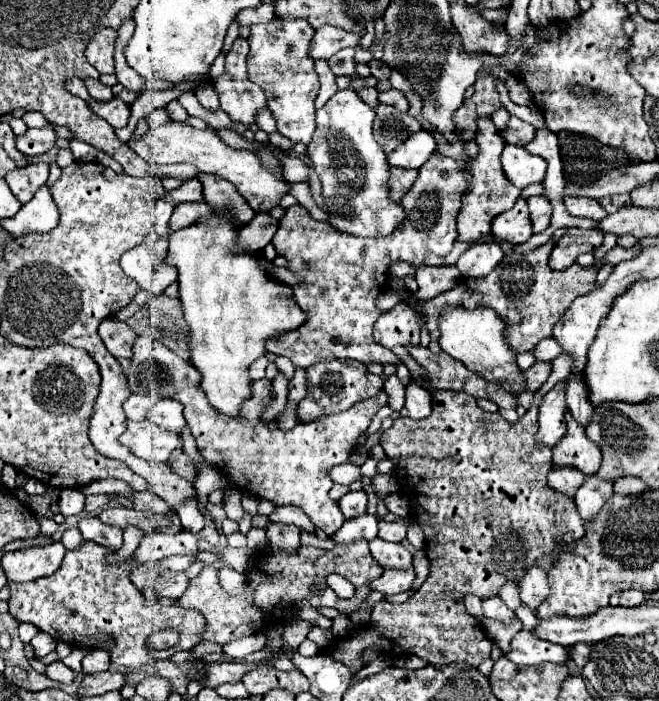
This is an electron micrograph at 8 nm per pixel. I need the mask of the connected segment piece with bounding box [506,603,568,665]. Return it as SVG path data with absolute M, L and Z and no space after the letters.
M524 603L515 611L516 617L522 621L522 629L512 639L512 649L506 655L510 661L520 665L538 665L544 661L566 663L566 649L556 643L548 643L536 635L532 635L532 627L536 627L536 615Z

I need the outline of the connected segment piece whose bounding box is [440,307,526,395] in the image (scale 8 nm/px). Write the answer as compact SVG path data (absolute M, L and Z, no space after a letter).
M448 307L440 317L440 345L454 359L462 361L470 371L484 375L488 381L500 383L506 391L514 391L516 395L524 393L522 371L516 365L516 353L508 351L504 341L504 321L490 309L480 307L476 311L466 311L464 307Z

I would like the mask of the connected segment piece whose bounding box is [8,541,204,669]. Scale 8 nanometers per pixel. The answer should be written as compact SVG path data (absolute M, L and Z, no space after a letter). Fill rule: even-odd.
M84 541L84 545L76 551L66 551L62 567L52 577L42 577L30 583L12 583L10 587L10 613L18 621L34 623L40 631L52 635L56 641L68 643L72 647L100 647L110 649L112 663L138 669L154 661L156 653L152 653L146 645L146 639L162 629L176 629L180 633L180 641L174 645L176 651L190 651L200 641L202 617L192 609L182 607L162 607L144 597L144 593L136 591L128 579L132 565L124 561L122 565L110 567L106 565L106 551L100 545L92 545L92 541ZM106 635L114 635L114 647L108 647L104 641Z

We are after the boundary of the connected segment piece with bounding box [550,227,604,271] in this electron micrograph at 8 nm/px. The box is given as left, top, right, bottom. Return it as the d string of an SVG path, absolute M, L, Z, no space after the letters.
M578 227L566 229L566 233L554 245L554 251L550 255L550 269L554 271L568 269L572 263L576 263L580 253L592 253L594 249L598 249L602 245L602 239L604 235L596 229L588 231Z

